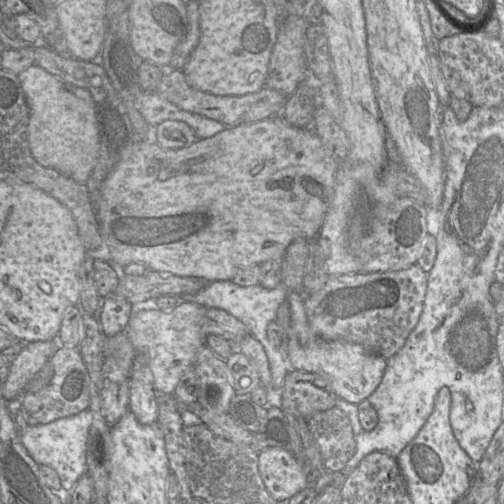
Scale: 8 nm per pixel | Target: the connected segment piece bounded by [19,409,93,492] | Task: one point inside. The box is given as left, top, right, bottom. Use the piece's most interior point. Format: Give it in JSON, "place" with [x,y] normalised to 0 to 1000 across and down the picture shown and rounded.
{"place":[123,881]}

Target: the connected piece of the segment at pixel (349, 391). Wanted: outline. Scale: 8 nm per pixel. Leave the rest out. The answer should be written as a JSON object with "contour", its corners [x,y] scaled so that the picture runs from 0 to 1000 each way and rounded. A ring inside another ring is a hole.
{"contour":[[[575,579],[567,597],[575,609],[577,639],[571,655],[567,708],[577,732],[639,742],[653,758],[659,776],[671,790],[700,802],[728,794],[754,762],[768,728],[768,712],[730,696],[720,687],[683,675],[651,677],[629,667],[615,651],[603,601],[601,579]]]}

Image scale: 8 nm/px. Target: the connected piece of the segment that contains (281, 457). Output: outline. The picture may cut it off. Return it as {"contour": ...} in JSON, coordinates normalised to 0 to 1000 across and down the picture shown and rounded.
{"contour":[[[530,889],[514,899],[514,938],[528,970],[552,996],[571,996],[613,964],[589,911],[562,889]]]}

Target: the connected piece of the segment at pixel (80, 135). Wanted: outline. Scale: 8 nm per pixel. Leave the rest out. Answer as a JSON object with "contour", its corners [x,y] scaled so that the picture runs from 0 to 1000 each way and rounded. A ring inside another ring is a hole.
{"contour":[[[63,129],[36,147],[58,216],[56,284],[69,319],[85,331],[169,365],[196,310],[196,262],[179,185]]]}

